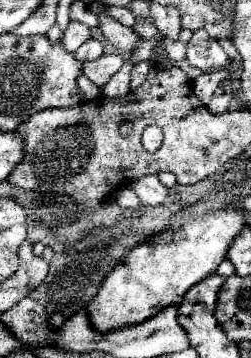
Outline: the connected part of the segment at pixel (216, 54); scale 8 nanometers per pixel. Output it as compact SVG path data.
M197 30L191 42L187 44L187 60L195 68L211 72L223 68L229 58L217 40L213 40L205 30Z

